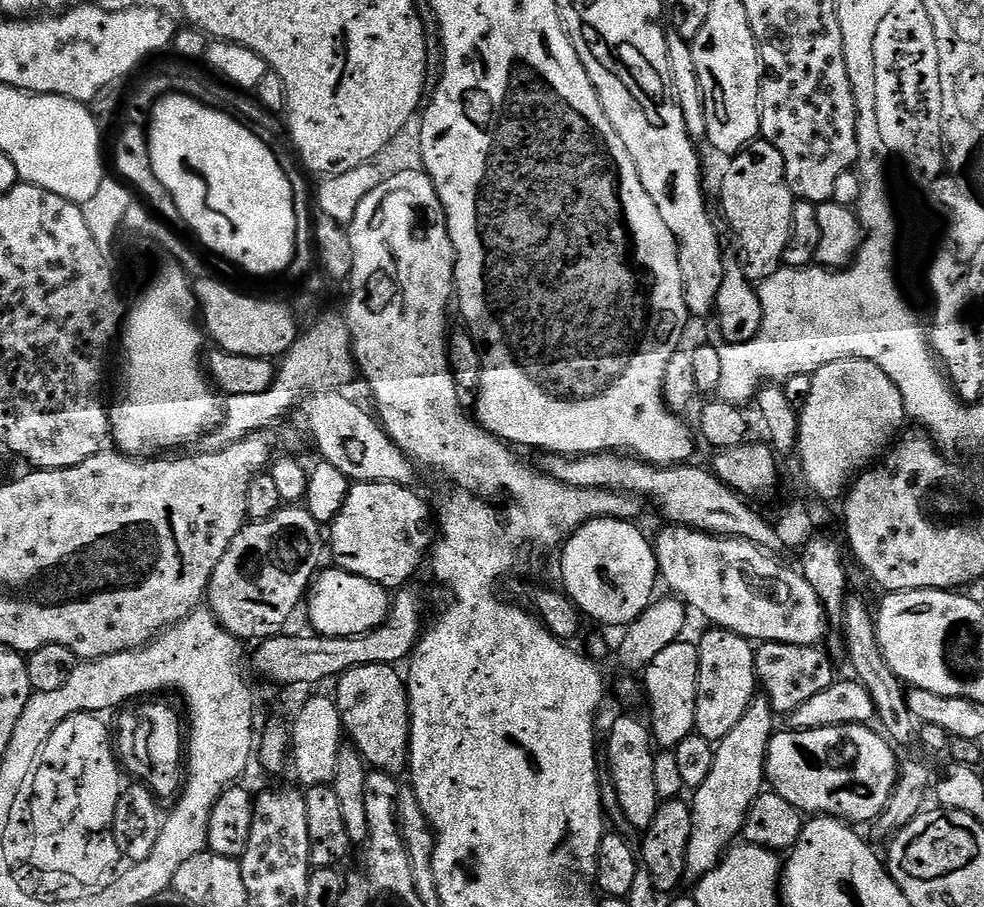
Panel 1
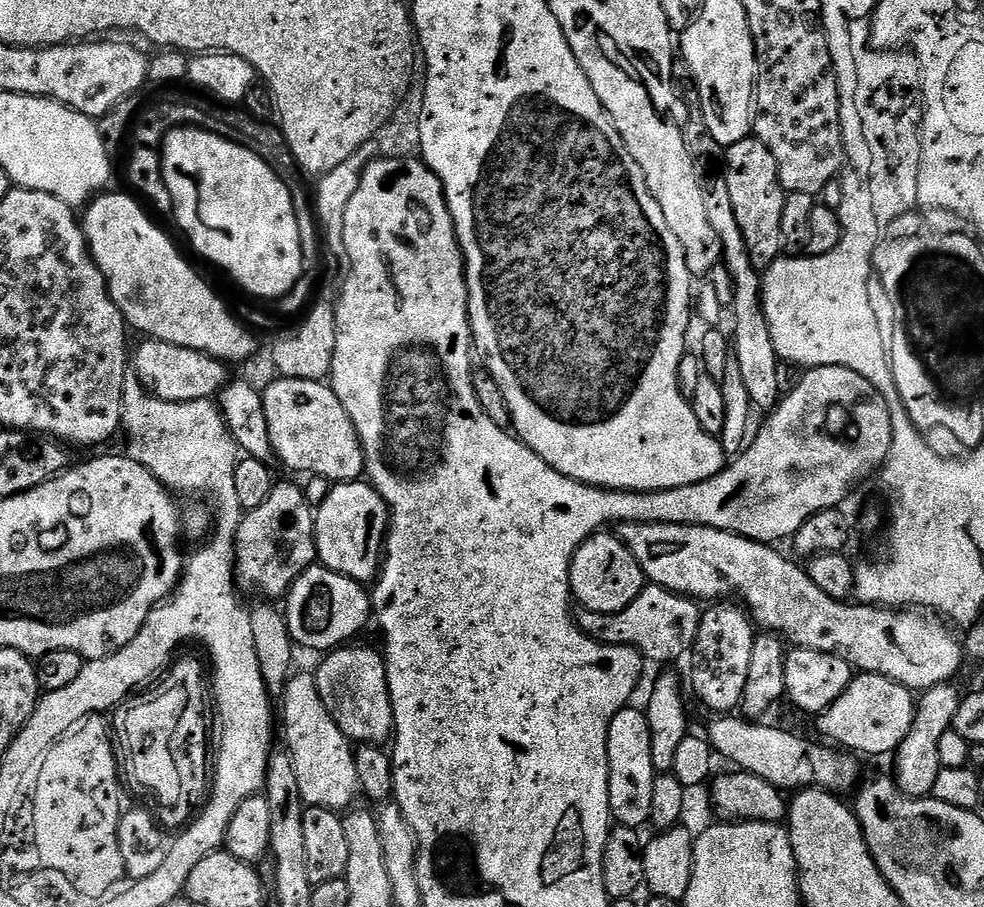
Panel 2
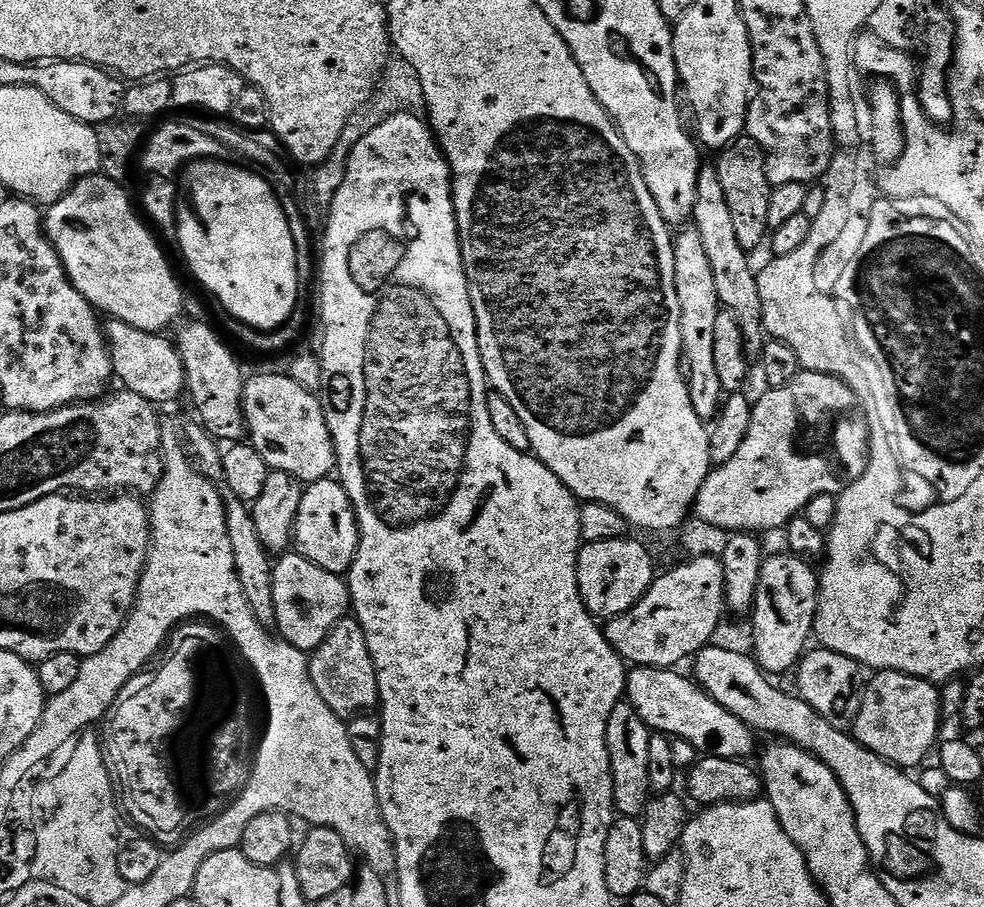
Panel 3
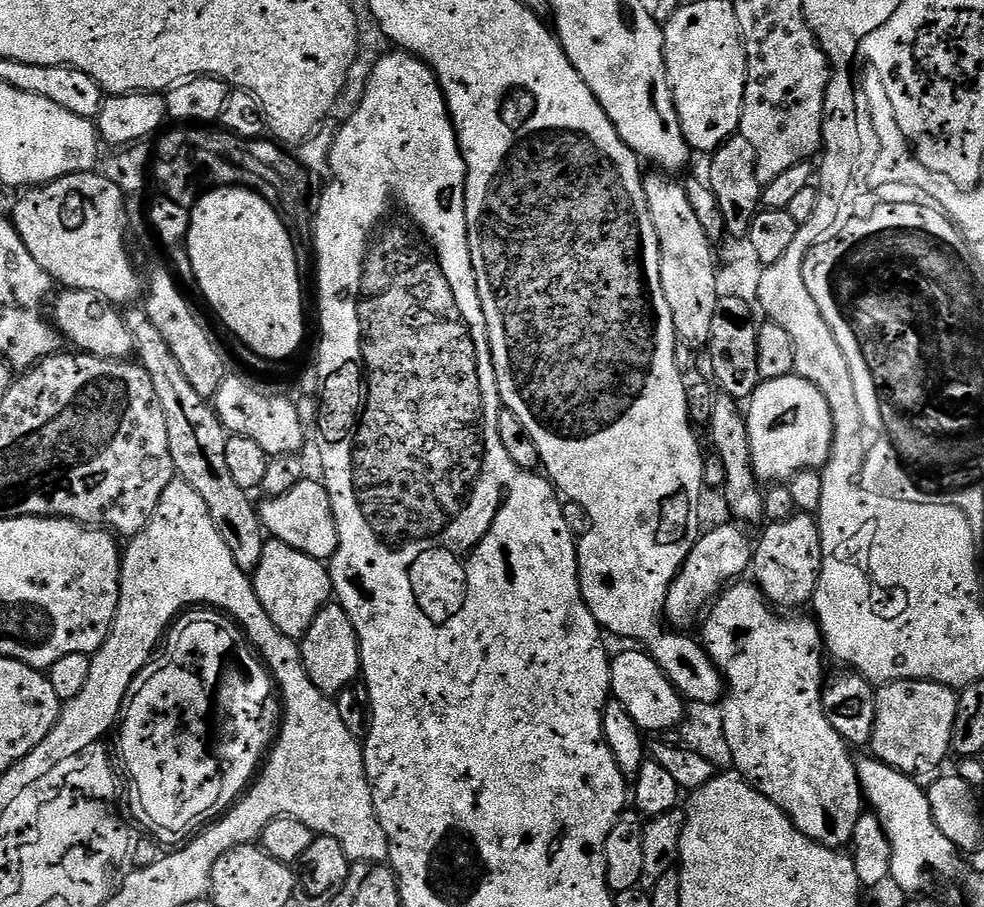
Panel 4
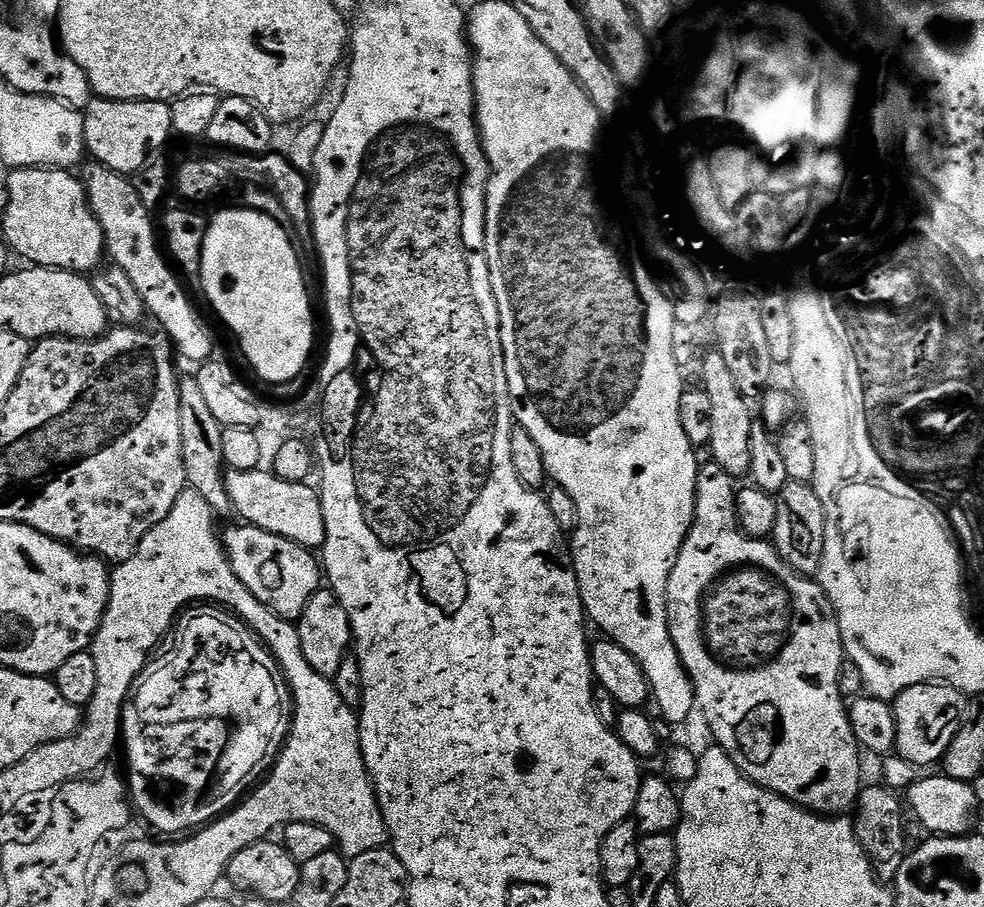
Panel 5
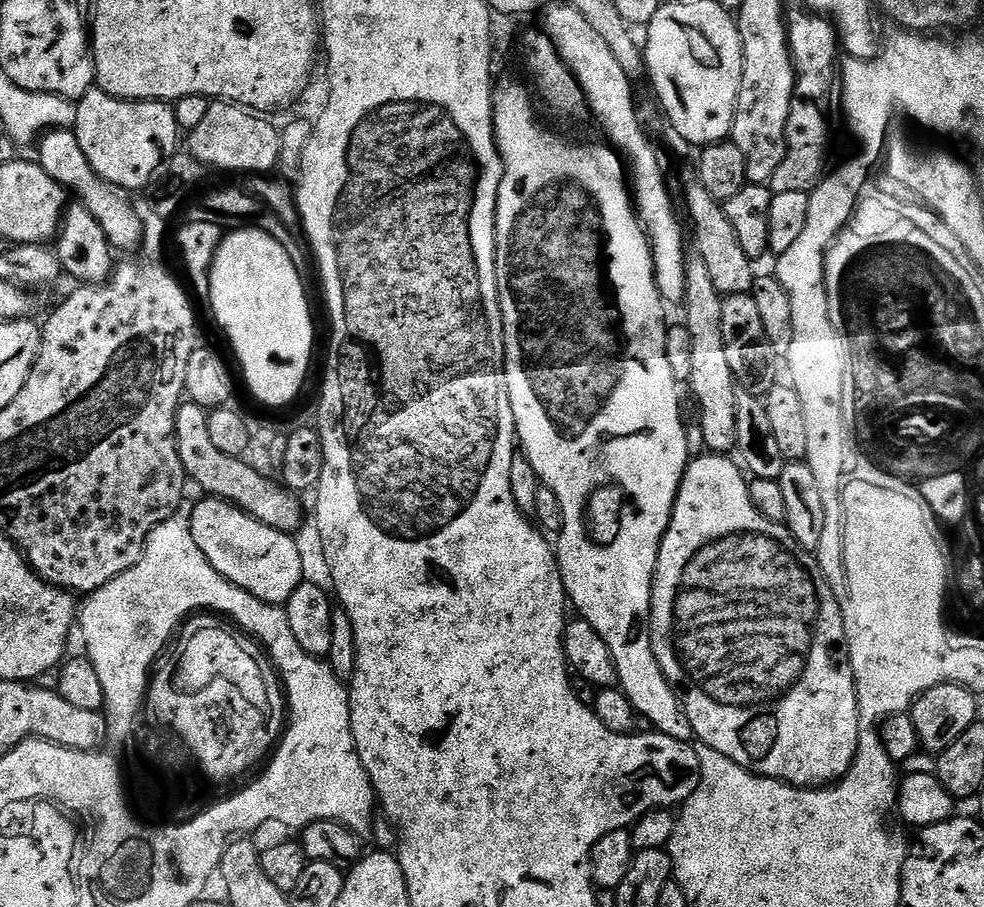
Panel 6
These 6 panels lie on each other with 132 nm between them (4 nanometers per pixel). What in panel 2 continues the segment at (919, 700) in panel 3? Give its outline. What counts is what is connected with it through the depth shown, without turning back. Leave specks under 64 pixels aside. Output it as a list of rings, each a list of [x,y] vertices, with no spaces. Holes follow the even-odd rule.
[[[860,672],[853,675],[850,686],[842,690],[840,697],[815,717],[816,728],[825,741],[849,753],[861,757],[884,756],[887,752],[889,755],[895,753],[902,738],[910,732],[917,703],[913,689],[873,672]]]

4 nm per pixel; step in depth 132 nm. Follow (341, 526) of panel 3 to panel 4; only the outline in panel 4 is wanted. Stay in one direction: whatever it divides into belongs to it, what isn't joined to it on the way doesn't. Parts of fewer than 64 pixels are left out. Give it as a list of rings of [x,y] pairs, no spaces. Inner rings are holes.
[[[303,480],[294,486],[294,490],[265,501],[264,505],[259,505],[258,511],[260,523],[271,539],[286,542],[286,546],[316,560],[331,561],[338,546],[338,526],[334,522],[334,510],[323,483]]]

